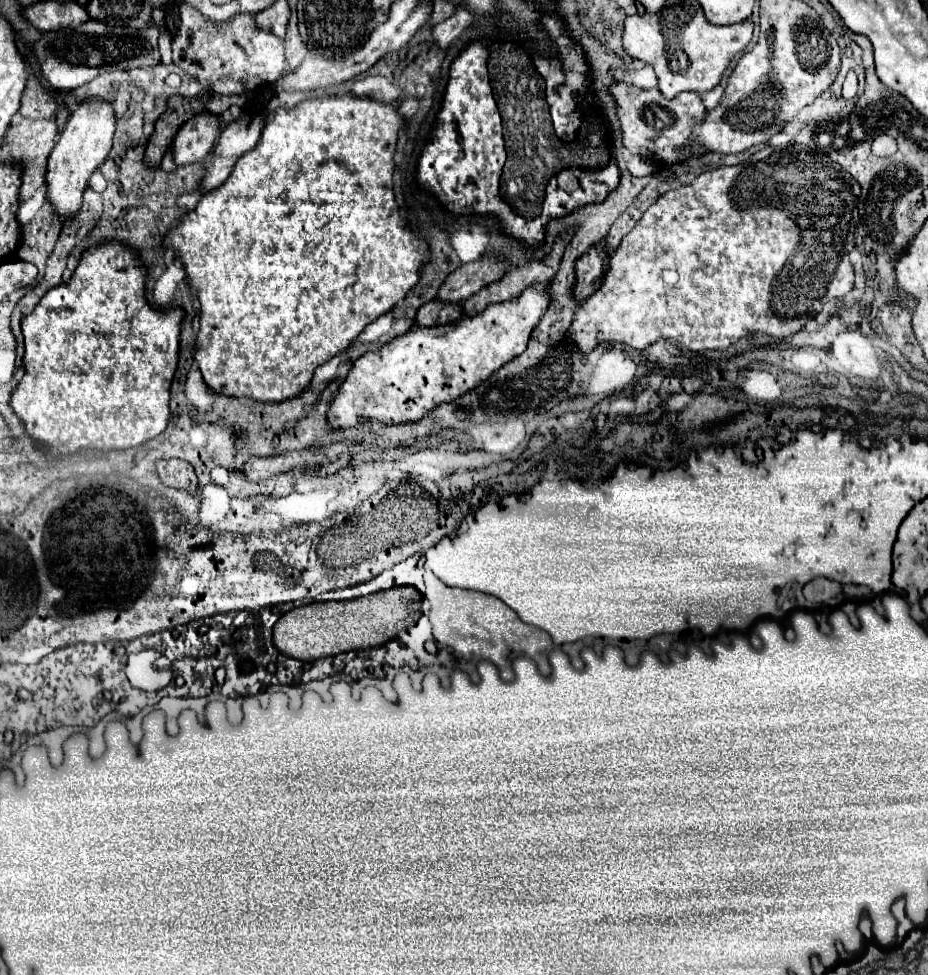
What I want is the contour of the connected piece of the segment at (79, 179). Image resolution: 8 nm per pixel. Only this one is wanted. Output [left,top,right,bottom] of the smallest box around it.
[46,98,114,222]

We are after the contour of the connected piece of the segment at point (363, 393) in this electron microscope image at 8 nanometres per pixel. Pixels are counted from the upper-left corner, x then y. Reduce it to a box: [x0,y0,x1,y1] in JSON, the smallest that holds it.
[326,288,550,430]

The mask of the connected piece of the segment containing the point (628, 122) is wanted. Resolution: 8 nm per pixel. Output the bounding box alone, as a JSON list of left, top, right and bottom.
[612,82,706,166]

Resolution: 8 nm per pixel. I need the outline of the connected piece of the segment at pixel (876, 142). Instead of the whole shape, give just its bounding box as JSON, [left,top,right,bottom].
[872,134,896,156]

